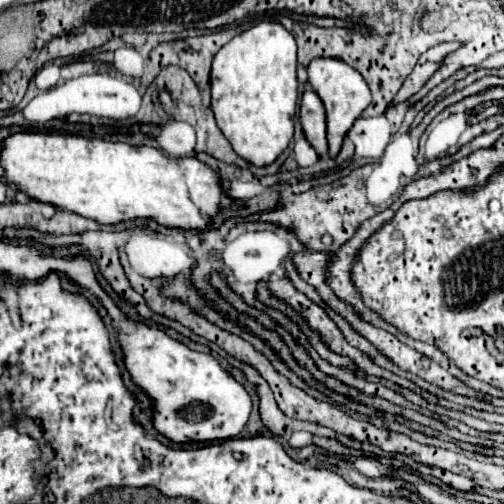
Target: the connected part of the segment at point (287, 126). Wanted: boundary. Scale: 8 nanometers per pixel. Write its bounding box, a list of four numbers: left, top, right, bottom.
[211,20,297,166]

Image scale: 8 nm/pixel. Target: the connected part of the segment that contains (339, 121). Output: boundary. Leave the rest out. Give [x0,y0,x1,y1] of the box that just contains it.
[309,58,371,158]

